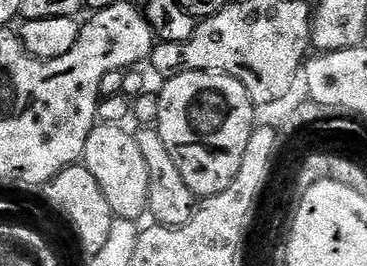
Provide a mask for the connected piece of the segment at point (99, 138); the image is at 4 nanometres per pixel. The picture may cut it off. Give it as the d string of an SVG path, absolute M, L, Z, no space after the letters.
M95 123L92 134L88 134L81 163L92 170L92 178L96 178L104 198L108 198L108 206L112 206L115 217L138 222L148 212L148 166L137 135L124 129L122 124Z

